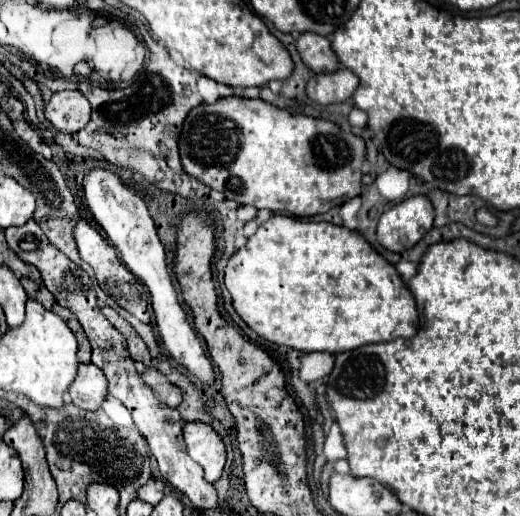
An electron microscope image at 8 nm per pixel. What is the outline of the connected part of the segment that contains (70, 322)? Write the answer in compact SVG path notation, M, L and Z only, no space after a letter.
M53 304L51 310L53 310L57 316L61 316L61 318L67 322L67 326L73 330L73 334L75 334L75 338L77 338L77 342L79 342L79 352L77 352L79 362L89 364L89 362L91 362L91 344L89 344L89 340L87 340L87 336L85 336L85 332L83 332L81 324L77 322L77 318L75 318L67 308L63 308L63 306L59 306L59 304Z

